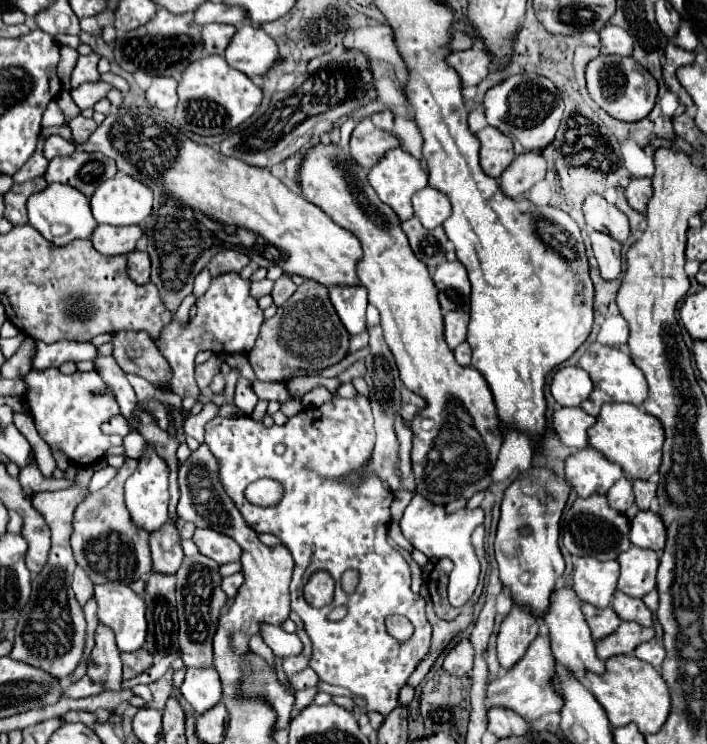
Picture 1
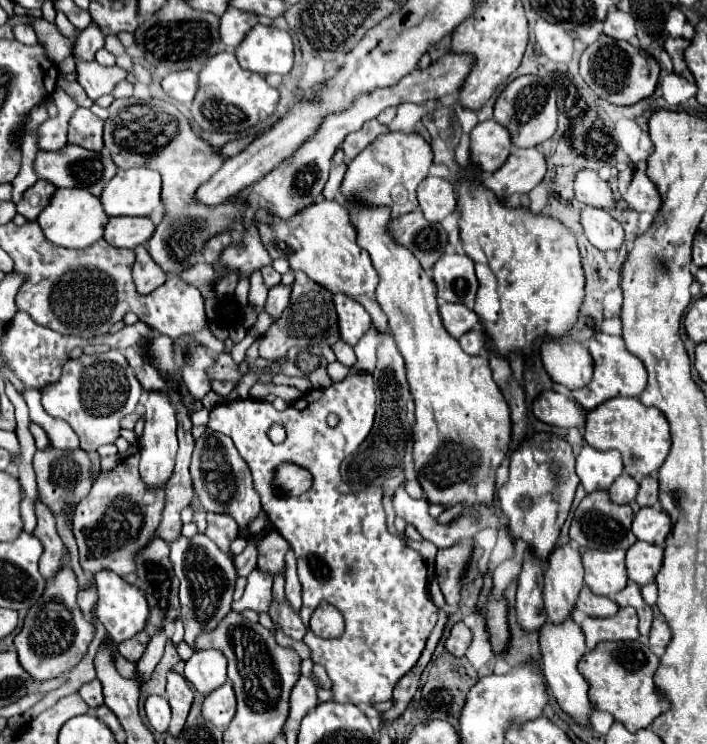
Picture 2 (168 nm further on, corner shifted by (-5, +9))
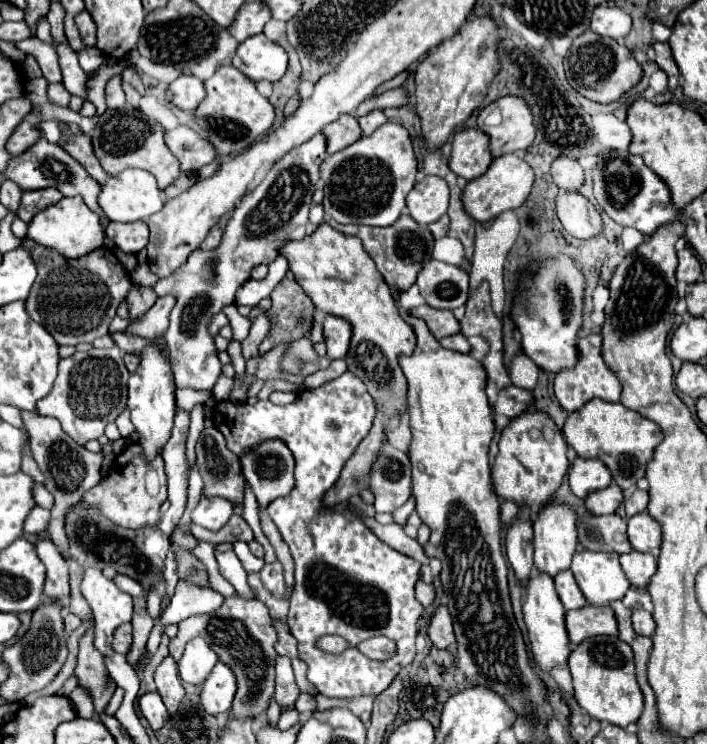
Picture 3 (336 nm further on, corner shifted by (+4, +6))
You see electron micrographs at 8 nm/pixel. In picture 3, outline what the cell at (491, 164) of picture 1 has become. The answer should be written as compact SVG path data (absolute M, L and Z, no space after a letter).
M464 128L452 138L452 154L450 154L450 170L466 180L474 180L482 176L492 164L490 142L480 128Z

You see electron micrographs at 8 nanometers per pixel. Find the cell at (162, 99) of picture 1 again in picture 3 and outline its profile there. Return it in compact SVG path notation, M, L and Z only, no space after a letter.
M180 76L168 86L166 96L174 106L186 112L194 112L196 104L200 104L200 100L204 98L202 80L198 80L196 76Z

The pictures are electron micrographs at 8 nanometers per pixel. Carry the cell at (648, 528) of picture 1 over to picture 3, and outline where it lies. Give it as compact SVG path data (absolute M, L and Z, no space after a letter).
M642 512L628 520L628 538L634 550L656 552L660 548L662 528L650 514Z

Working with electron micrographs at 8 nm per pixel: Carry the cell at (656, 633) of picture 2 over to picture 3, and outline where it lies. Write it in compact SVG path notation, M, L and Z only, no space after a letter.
M632 610L632 624L634 624L636 634L648 636L648 638L652 638L652 636L654 636L656 624L654 624L654 620L652 620L652 614L650 614L650 612L646 612L646 610Z

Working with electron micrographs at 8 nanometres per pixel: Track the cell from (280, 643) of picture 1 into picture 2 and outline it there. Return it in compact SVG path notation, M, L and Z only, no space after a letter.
M255 567L249 573L249 583L247 583L243 599L233 601L231 609L239 611L239 613L245 611L245 609L255 609L257 613L269 611L271 587L273 587L273 577L269 577L269 573L265 573L265 571L261 571L261 569Z

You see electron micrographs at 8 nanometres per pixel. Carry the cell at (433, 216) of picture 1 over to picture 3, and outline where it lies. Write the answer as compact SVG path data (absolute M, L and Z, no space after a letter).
M424 176L410 190L406 206L420 226L436 222L448 210L448 184L438 176Z

